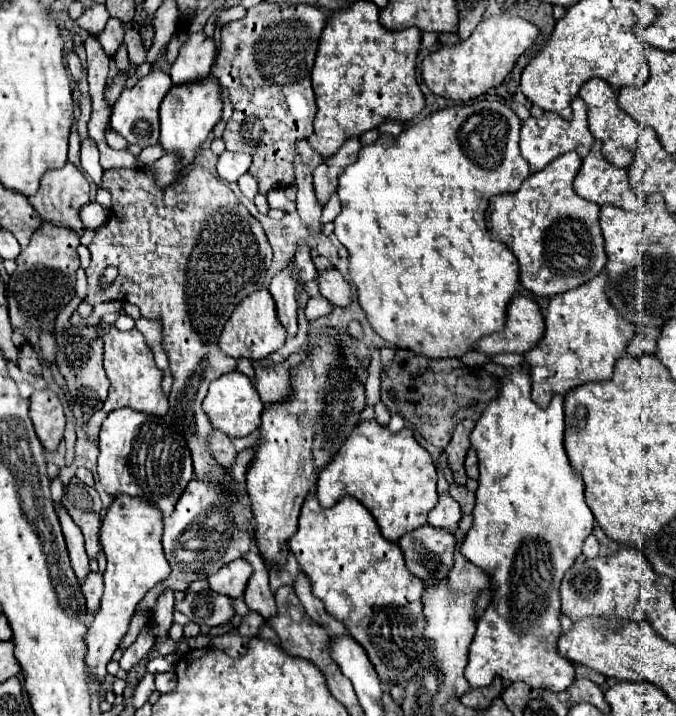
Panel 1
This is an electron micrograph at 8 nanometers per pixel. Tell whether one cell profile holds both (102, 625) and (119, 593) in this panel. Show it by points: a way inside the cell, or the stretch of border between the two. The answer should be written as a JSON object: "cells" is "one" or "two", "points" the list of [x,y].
{"cells":"one","points":[[110,609]]}

